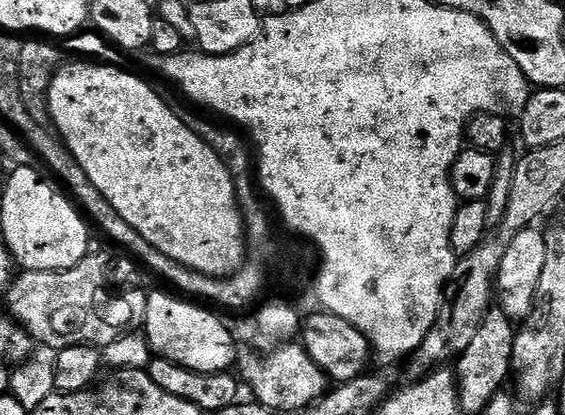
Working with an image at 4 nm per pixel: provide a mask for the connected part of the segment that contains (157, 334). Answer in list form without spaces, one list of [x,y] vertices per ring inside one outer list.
[[[153,290],[149,294],[142,324],[142,331],[148,334],[148,343],[156,350],[155,354],[191,371],[228,371],[231,363],[233,366],[237,362],[238,350],[236,351],[236,343],[232,340],[227,325],[215,315],[217,312],[207,306],[185,301],[167,290],[164,291]]]

